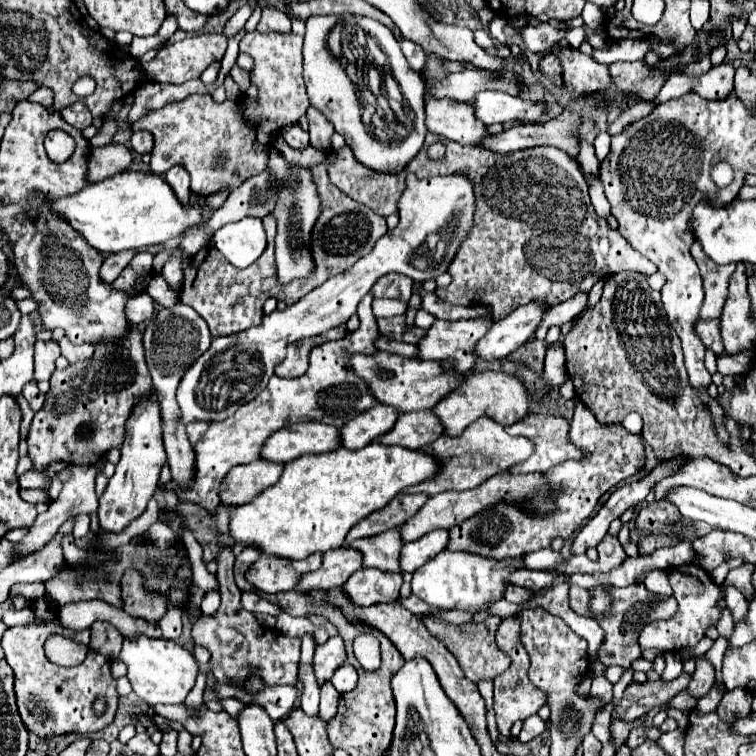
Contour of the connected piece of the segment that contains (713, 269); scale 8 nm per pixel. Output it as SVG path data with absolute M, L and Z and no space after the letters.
M698 243L692 245L690 255L694 257L702 281L704 281L704 303L700 307L700 315L698 319L708 321L708 319L718 319L722 313L722 305L726 301L726 283L730 279L730 275L736 269L736 263L730 265L718 265L714 261L710 261L706 257L706 253L700 251L702 247Z

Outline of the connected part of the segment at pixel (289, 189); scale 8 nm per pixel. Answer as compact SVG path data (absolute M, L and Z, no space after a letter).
M274 149L270 151L268 169L272 169L278 183L284 185L284 189L278 191L282 193L282 197L278 197L278 213L274 213L274 217L278 221L278 233L276 233L278 281L286 283L296 277L306 277L314 267L310 257L310 233L312 233L314 221L318 219L318 193L314 193L316 185L312 183L310 169L290 167L286 161L282 161L282 155L276 153Z

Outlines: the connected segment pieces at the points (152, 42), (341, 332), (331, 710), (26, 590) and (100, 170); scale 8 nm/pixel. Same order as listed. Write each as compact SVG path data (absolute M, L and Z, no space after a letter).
M159 35L148 37L136 37L134 36L130 45L130 54L134 57L141 57L151 49L160 49L165 46L167 40Z
M342 325L342 327L336 327L336 329L326 331L326 333L322 333L322 335L316 335L316 337L291 343L287 347L284 363L280 363L280 365L276 367L276 375L302 377L302 375L306 373L306 369L308 369L308 357L310 357L308 351L312 351L312 347L322 345L322 343L326 343L326 341L342 339L346 333L348 333L348 331L346 331L346 325Z
M324 685L322 687L322 691L320 691L320 713L318 713L318 717L322 721L328 723L336 715L338 699L340 699L340 693L332 685Z
M19 583L12 587L9 593L9 599L22 594L26 599L38 599L42 597L44 591L44 583Z
M106 145L92 149L90 159L88 159L88 173L86 179L90 183L102 181L106 177L112 177L114 173L120 173L132 163L132 153L124 145Z

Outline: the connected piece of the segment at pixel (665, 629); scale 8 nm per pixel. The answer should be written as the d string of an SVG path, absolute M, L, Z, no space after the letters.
M674 565L668 569L668 579L678 597L678 611L674 617L666 621L647 623L640 632L638 643L642 649L662 649L662 651L680 651L694 647L702 637L704 629L710 623L716 623L720 611L716 609L718 599L722 597L722 589L712 583L710 575L698 565Z

